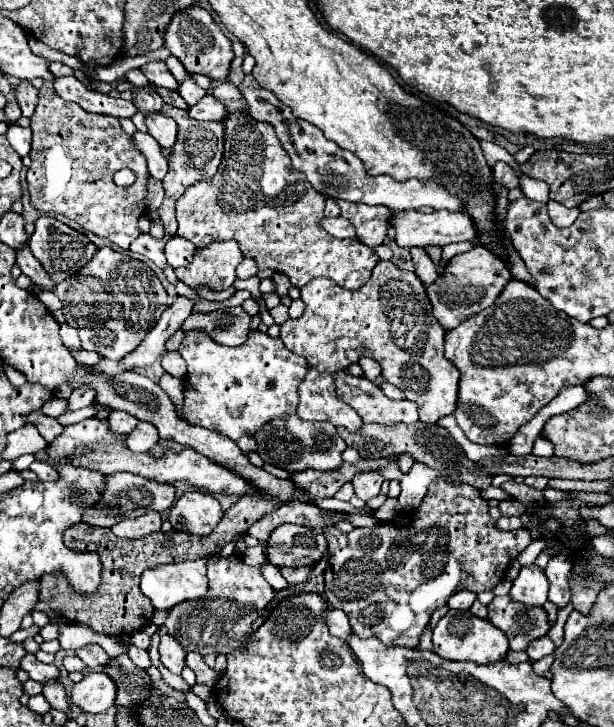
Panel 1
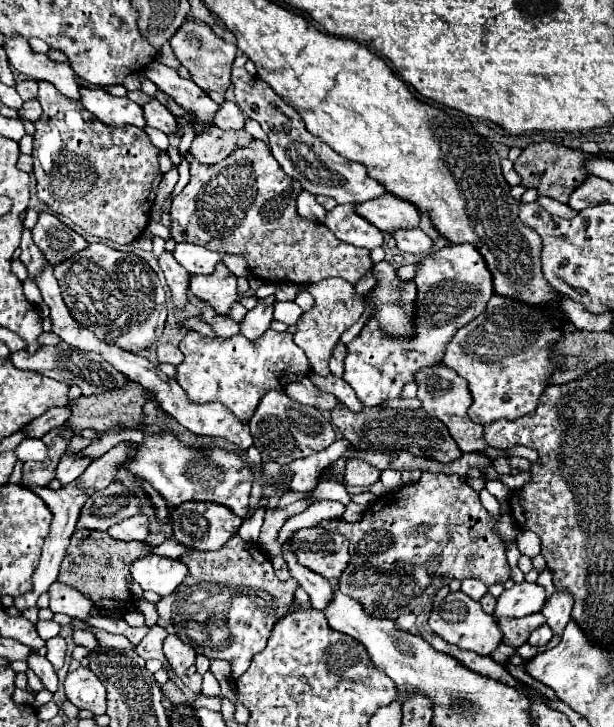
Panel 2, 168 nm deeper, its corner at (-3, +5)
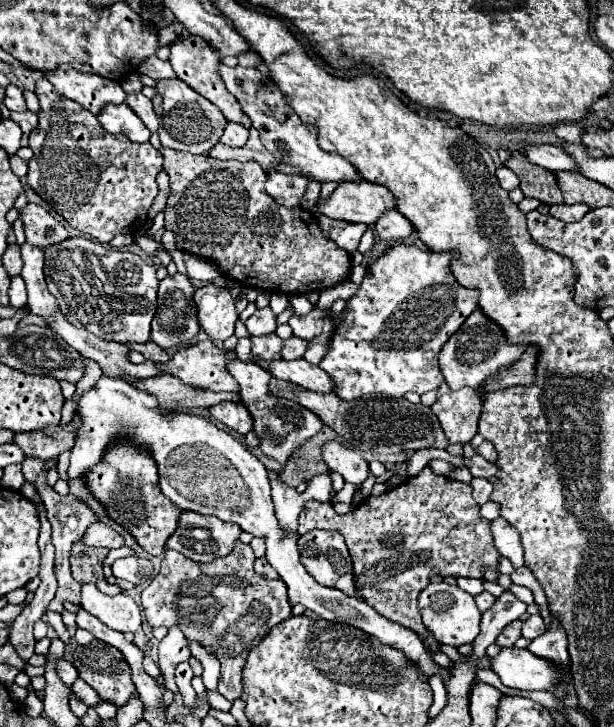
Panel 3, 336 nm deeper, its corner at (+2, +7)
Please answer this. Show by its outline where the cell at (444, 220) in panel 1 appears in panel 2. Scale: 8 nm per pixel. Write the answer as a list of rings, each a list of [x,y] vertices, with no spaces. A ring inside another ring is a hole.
[[[383,194],[381,198],[355,204],[355,212],[381,232],[391,232],[395,228],[417,228],[421,220],[419,210],[411,202],[401,202],[401,198],[395,198],[393,194]]]

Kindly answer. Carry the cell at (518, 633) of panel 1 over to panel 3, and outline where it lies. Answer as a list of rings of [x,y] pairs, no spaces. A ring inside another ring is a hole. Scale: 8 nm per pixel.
[[[514,620],[512,624],[508,624],[508,628],[504,628],[504,632],[500,632],[500,636],[496,638],[496,644],[502,648],[514,646],[514,642],[522,636],[520,630],[522,630],[522,620]]]

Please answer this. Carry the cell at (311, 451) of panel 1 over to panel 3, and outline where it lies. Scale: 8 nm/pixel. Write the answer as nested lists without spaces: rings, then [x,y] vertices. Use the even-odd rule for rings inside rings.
[[[236,360],[236,362],[228,364],[228,372],[232,372],[232,376],[236,378],[236,382],[240,384],[242,404],[252,414],[254,434],[260,440],[258,448],[264,452],[264,456],[268,456],[268,458],[272,458],[272,460],[276,460],[280,464],[286,464],[286,458],[290,458],[294,450],[298,450],[300,446],[304,446],[324,426],[316,418],[316,414],[310,412],[308,408],[298,406],[294,400],[274,396],[272,390],[270,390],[272,376],[262,366],[254,364],[254,362]]]

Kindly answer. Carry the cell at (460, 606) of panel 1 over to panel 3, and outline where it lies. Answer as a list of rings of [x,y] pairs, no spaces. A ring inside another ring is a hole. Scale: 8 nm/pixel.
[[[458,578],[458,586],[462,590],[466,590],[470,596],[478,596],[484,590],[482,580],[478,580],[478,578]]]

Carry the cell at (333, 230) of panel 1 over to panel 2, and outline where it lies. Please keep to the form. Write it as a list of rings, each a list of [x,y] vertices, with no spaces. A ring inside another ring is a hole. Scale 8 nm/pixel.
[[[301,190],[297,194],[297,212],[313,222],[323,222],[325,220],[325,208],[315,200],[313,194]]]

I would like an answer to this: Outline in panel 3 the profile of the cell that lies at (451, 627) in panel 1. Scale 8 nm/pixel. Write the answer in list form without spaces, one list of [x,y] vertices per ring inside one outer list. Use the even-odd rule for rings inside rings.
[[[446,582],[428,584],[428,588],[418,598],[418,608],[420,608],[420,616],[422,616],[424,626],[442,644],[458,648],[462,644],[472,644],[476,640],[476,636],[480,634],[480,616],[482,614],[476,608],[474,598],[458,586],[452,586],[452,584],[446,584]]]

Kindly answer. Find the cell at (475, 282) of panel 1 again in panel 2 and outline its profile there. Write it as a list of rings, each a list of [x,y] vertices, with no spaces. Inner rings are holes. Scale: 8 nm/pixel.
[[[449,244],[417,260],[413,282],[417,286],[413,334],[393,338],[387,330],[381,330],[375,318],[369,318],[359,336],[347,344],[345,382],[355,390],[363,406],[377,406],[389,398],[399,398],[403,386],[415,382],[415,374],[421,368],[441,364],[445,346],[455,332],[477,318],[493,296],[491,272],[471,244]]]

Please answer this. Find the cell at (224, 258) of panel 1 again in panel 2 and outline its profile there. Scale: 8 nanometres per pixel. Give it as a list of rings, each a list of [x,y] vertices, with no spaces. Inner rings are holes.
[[[219,264],[211,276],[191,276],[189,288],[219,316],[227,316],[237,302],[237,276],[225,264]]]

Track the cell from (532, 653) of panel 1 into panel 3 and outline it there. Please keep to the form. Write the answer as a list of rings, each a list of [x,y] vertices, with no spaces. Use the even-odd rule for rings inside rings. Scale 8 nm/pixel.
[[[530,616],[526,622],[524,622],[524,628],[522,628],[522,636],[528,638],[528,640],[534,640],[536,636],[540,636],[544,632],[544,620],[542,616]]]

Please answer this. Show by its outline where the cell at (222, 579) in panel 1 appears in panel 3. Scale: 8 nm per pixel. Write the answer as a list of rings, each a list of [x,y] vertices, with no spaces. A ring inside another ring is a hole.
[[[236,540],[234,550],[228,556],[206,562],[206,564],[194,562],[176,550],[166,550],[160,572],[148,582],[148,586],[140,594],[142,608],[144,608],[144,614],[150,622],[150,626],[164,626],[164,628],[178,626],[178,628],[182,628],[182,632],[188,640],[194,640],[200,646],[204,646],[206,650],[216,652],[216,656],[222,664],[218,692],[224,698],[228,698],[230,702],[234,702],[242,692],[242,666],[244,666],[248,652],[270,632],[272,626],[280,624],[282,620],[286,620],[292,614],[286,584],[282,580],[266,580],[260,574],[256,574],[254,560],[256,560],[256,556],[254,556],[250,544],[244,544],[240,540]]]

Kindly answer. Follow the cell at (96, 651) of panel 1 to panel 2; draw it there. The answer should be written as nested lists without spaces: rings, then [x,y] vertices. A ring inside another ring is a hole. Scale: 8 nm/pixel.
[[[75,628],[75,630],[73,630],[73,640],[75,640],[75,644],[85,646],[85,648],[89,648],[89,650],[93,650],[93,648],[99,646],[99,644],[97,644],[97,638],[95,638],[89,630],[79,630],[79,628]]]

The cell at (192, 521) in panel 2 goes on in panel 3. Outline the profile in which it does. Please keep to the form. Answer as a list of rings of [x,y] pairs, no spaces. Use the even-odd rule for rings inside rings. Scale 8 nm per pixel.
[[[182,512],[176,532],[166,542],[168,548],[182,552],[196,562],[210,562],[232,552],[242,528],[238,524],[222,522],[216,516],[196,512]]]

